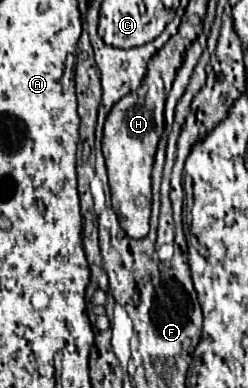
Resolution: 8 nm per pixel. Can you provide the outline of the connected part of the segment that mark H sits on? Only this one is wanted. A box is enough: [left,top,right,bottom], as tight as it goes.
[103,43,183,239]

